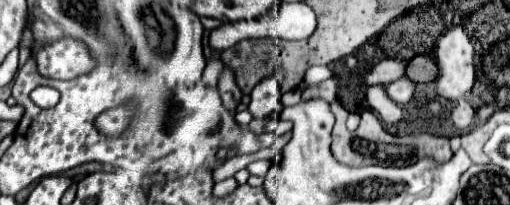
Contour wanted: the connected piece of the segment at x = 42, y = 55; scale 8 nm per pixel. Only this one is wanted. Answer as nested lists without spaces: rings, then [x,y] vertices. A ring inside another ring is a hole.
[[[72,37],[40,47],[36,51],[36,61],[40,75],[50,79],[74,79],[76,75],[92,71],[96,65],[88,47]]]

